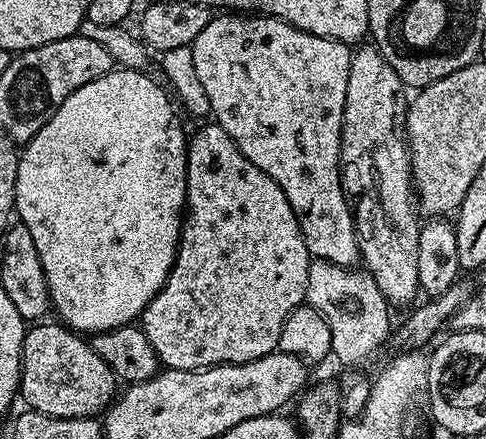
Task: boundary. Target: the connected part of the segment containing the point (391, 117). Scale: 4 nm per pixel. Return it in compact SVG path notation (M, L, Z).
M365 45L353 54L353 63L349 66L347 100L341 121L341 186L353 212L353 235L357 237L357 253L364 269L373 277L390 307L408 307L419 298L419 232L422 223L417 222L419 206L415 201L409 143L405 136L407 88L399 80L395 68L383 60L376 46Z

